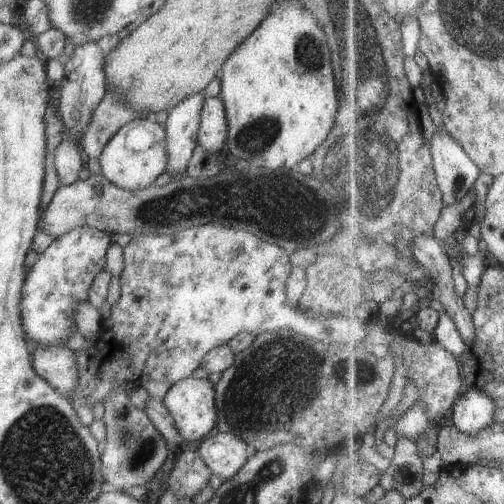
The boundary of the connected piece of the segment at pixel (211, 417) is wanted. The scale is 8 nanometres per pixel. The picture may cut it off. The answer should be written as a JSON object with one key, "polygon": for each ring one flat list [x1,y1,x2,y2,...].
{"polygon":[[191,376,174,382,162,398,177,432,189,442,199,442,216,426,214,386,209,379]]}

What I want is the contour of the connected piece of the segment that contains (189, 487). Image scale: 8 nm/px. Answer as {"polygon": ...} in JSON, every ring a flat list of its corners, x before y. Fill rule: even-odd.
{"polygon":[[183,451,170,470,167,490,181,498,192,499,207,486,211,474,197,451]]}

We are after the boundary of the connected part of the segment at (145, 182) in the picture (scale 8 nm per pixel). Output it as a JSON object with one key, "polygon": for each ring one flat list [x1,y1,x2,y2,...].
{"polygon":[[152,117,135,118,126,122,103,147,98,163,100,173,115,186,128,191,147,188,166,170,168,163,163,124,157,123]]}

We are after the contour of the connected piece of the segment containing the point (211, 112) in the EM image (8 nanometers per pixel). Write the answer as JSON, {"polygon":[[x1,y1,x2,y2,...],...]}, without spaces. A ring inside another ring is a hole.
{"polygon":[[218,95,205,97,202,100,196,144,208,153,217,154,226,142,226,136,227,121,222,100]]}

